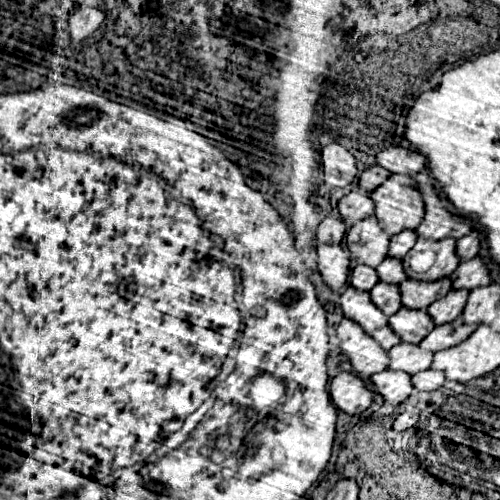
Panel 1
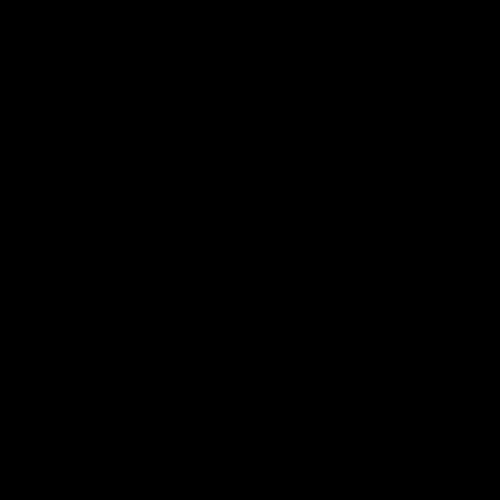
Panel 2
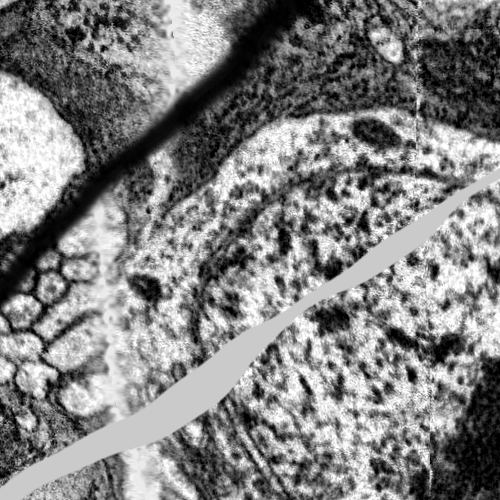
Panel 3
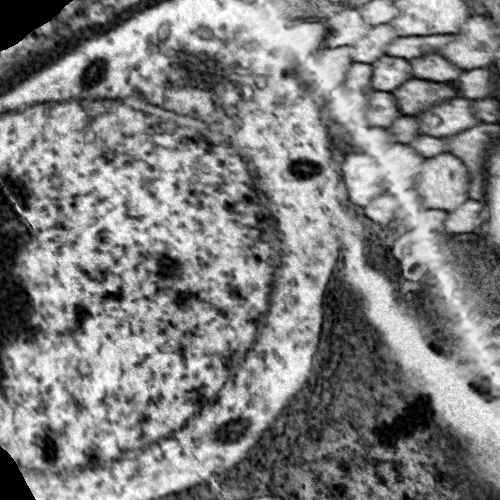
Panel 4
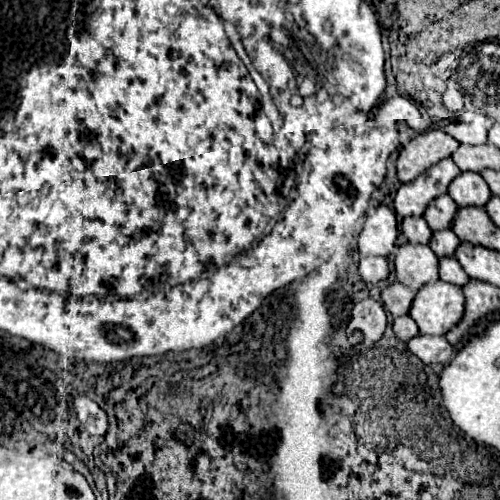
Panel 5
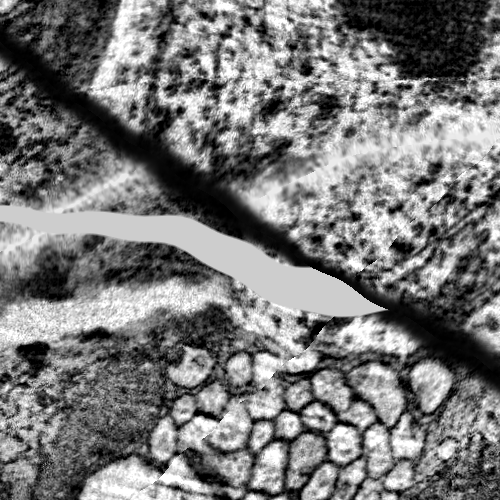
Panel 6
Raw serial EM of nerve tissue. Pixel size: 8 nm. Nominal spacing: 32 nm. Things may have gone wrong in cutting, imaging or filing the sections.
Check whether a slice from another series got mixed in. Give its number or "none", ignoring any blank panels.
none

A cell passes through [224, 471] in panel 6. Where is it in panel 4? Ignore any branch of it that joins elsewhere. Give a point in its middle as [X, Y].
[468, 145]

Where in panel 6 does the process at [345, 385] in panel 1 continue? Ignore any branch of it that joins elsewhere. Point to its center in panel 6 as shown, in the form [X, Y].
[433, 385]

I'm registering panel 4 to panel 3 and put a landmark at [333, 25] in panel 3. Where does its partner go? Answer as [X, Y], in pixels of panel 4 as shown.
[314, 493]

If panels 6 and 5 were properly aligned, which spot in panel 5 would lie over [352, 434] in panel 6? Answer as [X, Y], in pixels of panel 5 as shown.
[463, 183]

